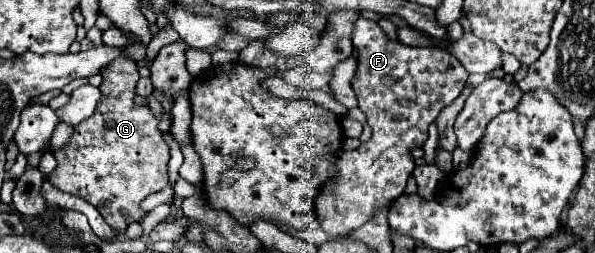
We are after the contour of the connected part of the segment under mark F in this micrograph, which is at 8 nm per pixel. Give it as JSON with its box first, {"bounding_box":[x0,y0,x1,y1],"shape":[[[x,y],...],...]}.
{"bounding_box":[317,17,469,237],"shape":[[[365,17],[355,21],[353,45],[357,45],[357,71],[351,87],[373,135],[359,149],[339,155],[339,177],[329,181],[317,199],[317,221],[333,237],[349,235],[365,225],[379,207],[403,195],[405,183],[415,169],[411,149],[427,141],[427,127],[443,107],[459,97],[469,77],[465,67],[447,49],[409,47],[391,41],[375,21]]]}

